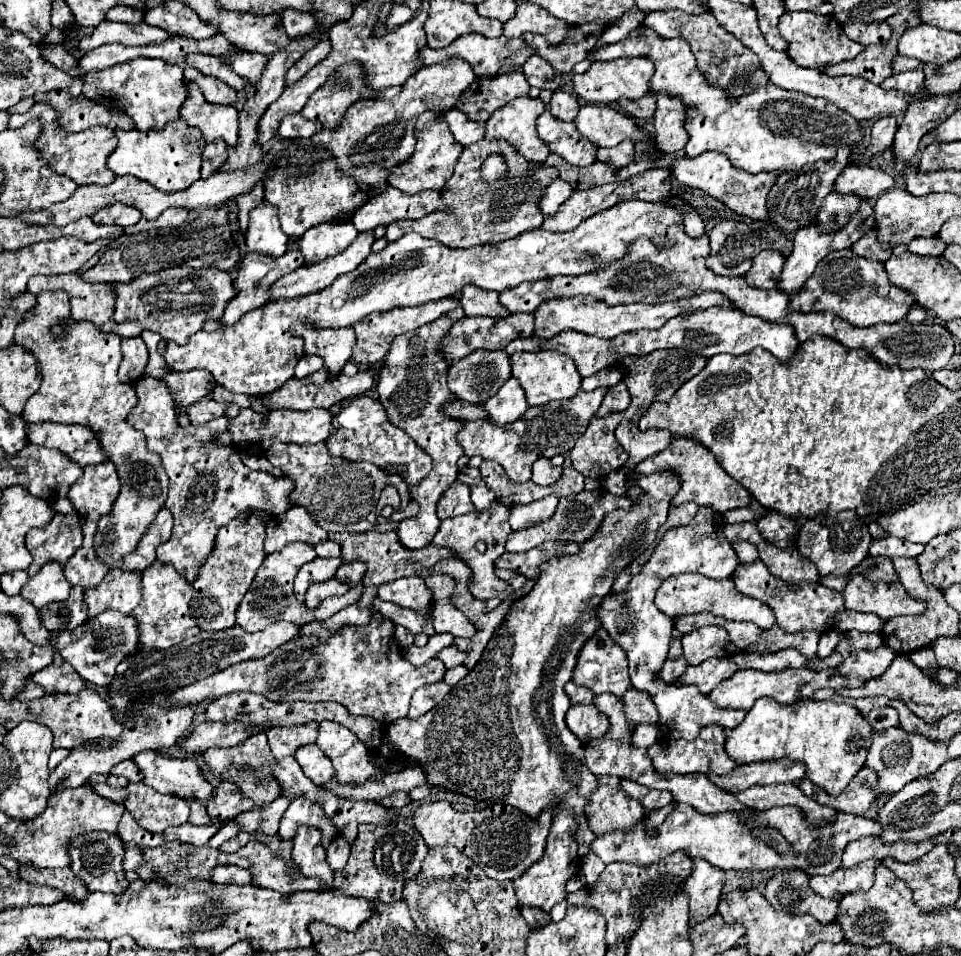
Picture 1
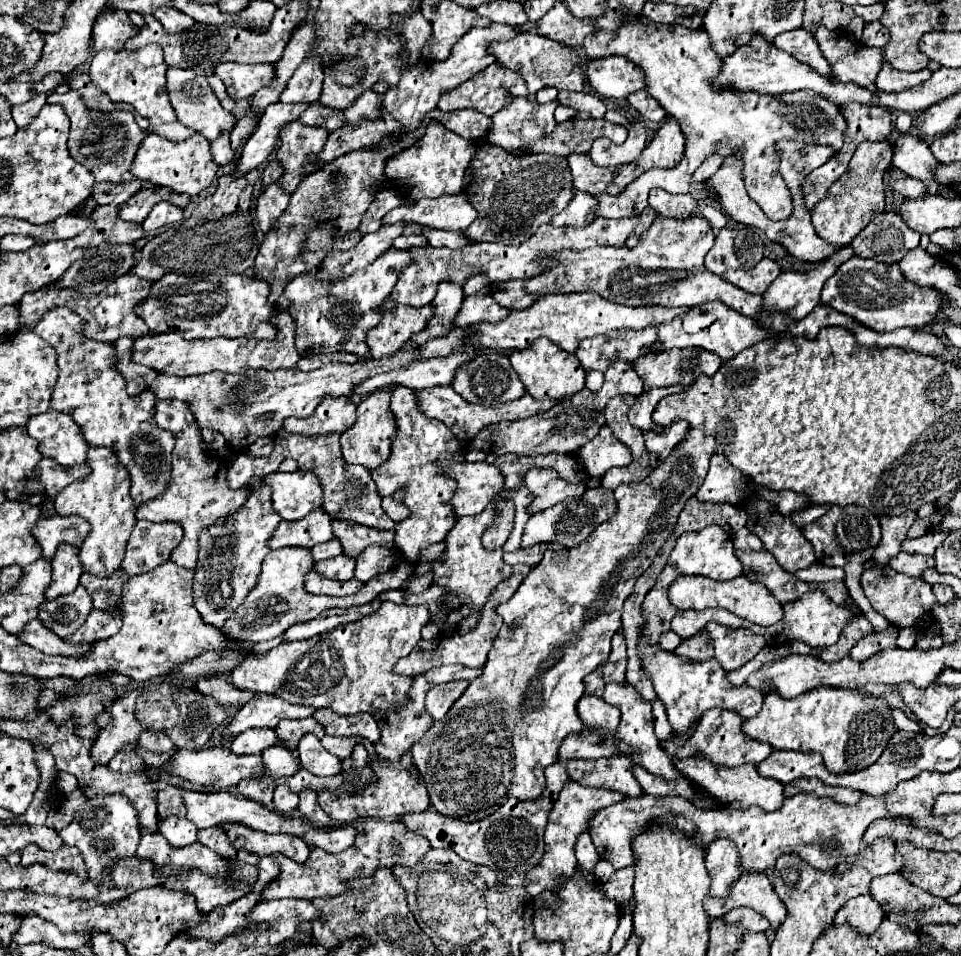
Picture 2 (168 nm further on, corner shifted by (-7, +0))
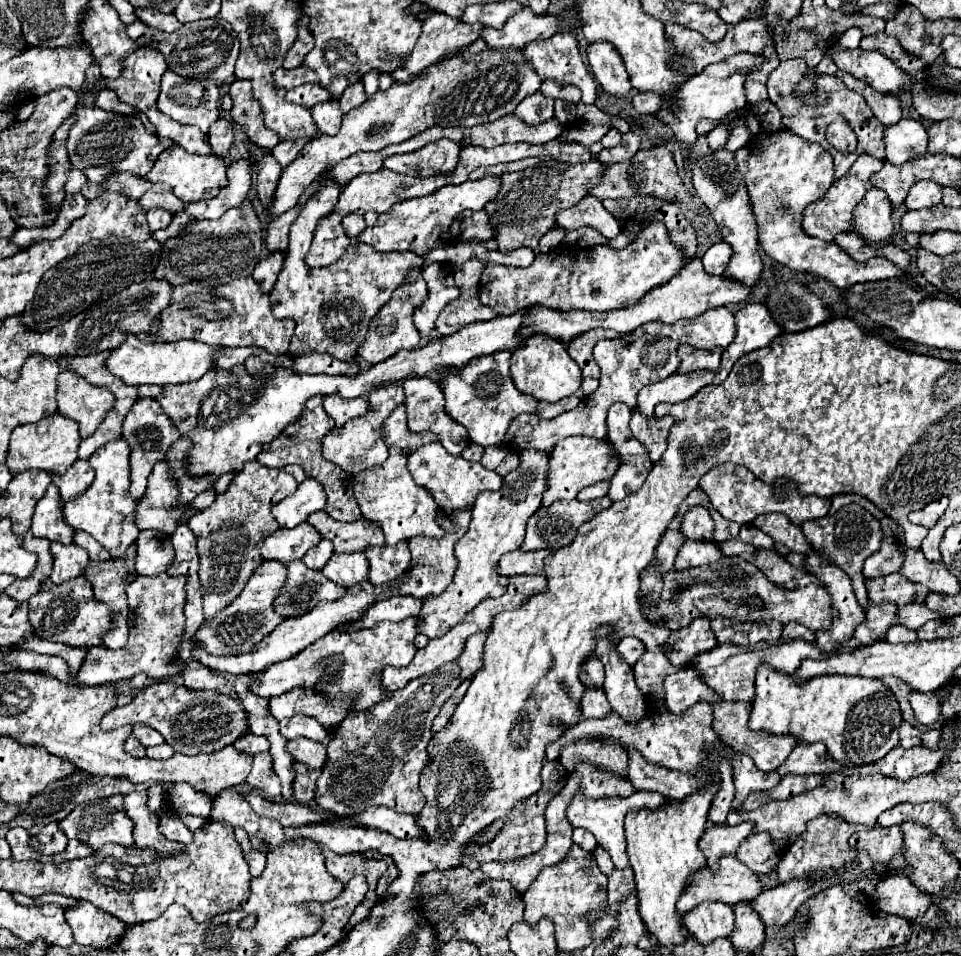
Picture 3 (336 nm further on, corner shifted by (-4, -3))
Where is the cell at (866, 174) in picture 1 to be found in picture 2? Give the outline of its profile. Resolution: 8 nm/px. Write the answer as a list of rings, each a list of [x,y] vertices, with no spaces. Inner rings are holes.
[[[903,177],[903,179],[897,179],[891,183],[891,187],[899,193],[903,193],[905,199],[919,199],[919,197],[925,197],[927,195],[927,187],[925,183],[917,181],[917,179],[911,179],[911,177]]]

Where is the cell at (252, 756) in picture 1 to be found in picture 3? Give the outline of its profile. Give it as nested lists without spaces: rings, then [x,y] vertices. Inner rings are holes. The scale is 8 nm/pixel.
[[[244,734],[240,736],[234,744],[232,744],[238,752],[244,752],[244,754],[258,754],[258,752],[268,752],[268,740],[264,736],[254,736],[254,734]]]

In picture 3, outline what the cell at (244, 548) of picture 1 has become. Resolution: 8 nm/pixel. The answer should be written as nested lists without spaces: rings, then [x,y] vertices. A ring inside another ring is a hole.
[[[254,460],[234,476],[230,488],[216,496],[216,502],[210,508],[196,512],[188,520],[188,526],[198,540],[198,580],[202,586],[202,606],[206,620],[214,618],[228,604],[232,604],[232,600],[244,590],[252,570],[262,564],[262,540],[280,528],[280,524],[272,518],[270,508],[292,494],[296,486],[298,482],[284,470],[270,470]]]

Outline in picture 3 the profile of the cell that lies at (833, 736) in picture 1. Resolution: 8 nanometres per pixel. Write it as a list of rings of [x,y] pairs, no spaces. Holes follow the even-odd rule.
[[[762,666],[756,672],[756,698],[752,700],[748,728],[754,732],[794,736],[800,744],[824,742],[828,756],[842,766],[864,766],[884,758],[898,744],[900,722],[902,714],[896,706],[896,698],[882,680],[860,676],[820,676],[804,684],[796,684],[792,682],[792,676],[776,674],[770,666]]]

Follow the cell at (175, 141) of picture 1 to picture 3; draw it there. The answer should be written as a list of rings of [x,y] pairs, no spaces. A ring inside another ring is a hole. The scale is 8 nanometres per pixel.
[[[170,146],[168,150],[164,150],[158,156],[152,170],[146,174],[146,178],[150,182],[168,184],[184,204],[190,204],[190,202],[196,202],[202,198],[214,198],[218,194],[220,186],[224,186],[224,182],[226,182],[226,162],[212,154],[208,154],[208,156],[190,154],[180,146]]]

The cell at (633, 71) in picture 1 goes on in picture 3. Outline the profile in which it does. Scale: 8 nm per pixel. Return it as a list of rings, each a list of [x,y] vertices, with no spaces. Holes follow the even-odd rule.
[[[596,42],[588,46],[588,64],[596,78],[596,82],[604,88],[604,92],[614,96],[628,96],[632,86],[628,82],[628,74],[624,70],[622,58],[616,54],[614,46]]]

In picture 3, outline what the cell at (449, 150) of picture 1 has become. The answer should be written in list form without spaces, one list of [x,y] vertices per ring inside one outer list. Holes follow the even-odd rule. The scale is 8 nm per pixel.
[[[440,138],[416,152],[388,156],[384,160],[384,168],[408,176],[430,178],[436,174],[452,174],[458,162],[460,162],[460,146],[448,138]]]

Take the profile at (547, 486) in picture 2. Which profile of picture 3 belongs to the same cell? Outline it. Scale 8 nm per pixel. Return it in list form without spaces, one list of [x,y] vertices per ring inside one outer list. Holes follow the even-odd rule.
[[[570,436],[560,440],[552,454],[550,454],[550,468],[546,474],[548,488],[542,496],[542,504],[550,506],[558,500],[574,500],[576,494],[600,480],[610,480],[612,474],[618,470],[618,462],[612,458],[612,448],[606,440],[596,440],[596,438],[584,438],[584,436]]]

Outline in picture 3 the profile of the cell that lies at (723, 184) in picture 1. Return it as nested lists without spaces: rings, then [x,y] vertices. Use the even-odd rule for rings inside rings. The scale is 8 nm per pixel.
[[[782,130],[780,134],[772,134],[756,144],[748,144],[748,148],[736,150],[734,160],[738,164],[738,172],[746,180],[752,212],[758,224],[758,242],[776,262],[792,270],[804,270],[826,278],[838,288],[848,288],[856,282],[908,276],[886,258],[870,258],[860,264],[844,254],[844,250],[840,250],[834,242],[824,242],[804,234],[802,212],[808,204],[826,194],[834,174],[832,156],[820,144],[812,144],[790,130]]]

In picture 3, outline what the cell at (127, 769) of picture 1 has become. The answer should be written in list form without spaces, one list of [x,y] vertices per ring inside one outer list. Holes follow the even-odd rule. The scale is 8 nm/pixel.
[[[162,744],[162,746],[154,746],[154,748],[146,748],[146,756],[148,758],[154,758],[154,760],[166,760],[174,754],[172,746],[168,744]]]

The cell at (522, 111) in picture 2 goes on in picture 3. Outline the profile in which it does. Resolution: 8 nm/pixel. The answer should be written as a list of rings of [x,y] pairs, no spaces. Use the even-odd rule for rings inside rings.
[[[536,92],[536,94],[524,98],[516,106],[512,116],[522,118],[528,126],[538,126],[538,124],[548,122],[550,118],[554,118],[554,100],[544,98],[540,92]]]

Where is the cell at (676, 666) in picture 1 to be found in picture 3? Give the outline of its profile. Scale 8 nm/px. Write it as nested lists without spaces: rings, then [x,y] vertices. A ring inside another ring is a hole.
[[[698,618],[690,626],[672,632],[664,646],[664,654],[672,666],[684,666],[712,648],[716,648],[716,638],[710,628],[710,620]]]

